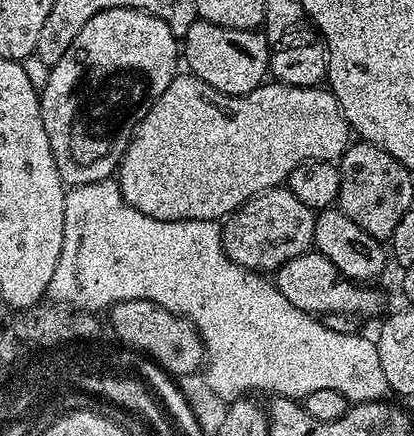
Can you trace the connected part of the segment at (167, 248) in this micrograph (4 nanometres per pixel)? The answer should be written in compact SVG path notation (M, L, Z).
M113 177L67 189L64 200L64 248L60 248L60 264L56 264L56 272L52 272L52 284L48 294L55 303L83 312L99 312L98 310L106 312L118 302L148 300L168 312L179 314L181 318L188 319L197 328L198 334L202 338L202 346L206 349L204 366L206 386L216 397L223 398L223 403L226 404L241 399L243 397L242 390L267 390L267 395L270 396L278 395L283 398L297 399L299 396L305 396L308 392L316 392L316 388L333 388L335 392L340 392L340 396L344 396L347 403L350 404L380 402L391 393L388 380L385 379L384 371L381 368L380 355L373 337L365 338L365 333L362 332L345 334L344 332L332 332L332 328L324 328L322 321L315 315L296 308L296 304L288 304L284 292L280 292L269 277L263 276L259 271L244 268L228 258L222 250L222 226L218 222L209 222L208 220L165 222L164 220L156 220L152 216L144 216L144 212L127 204Z

